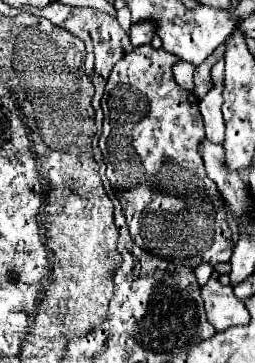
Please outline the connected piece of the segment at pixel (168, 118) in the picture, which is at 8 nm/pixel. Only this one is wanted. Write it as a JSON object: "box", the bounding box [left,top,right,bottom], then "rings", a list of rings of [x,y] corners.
{"box":[99,45,233,267],"rings":[[[141,45],[113,67],[101,99],[105,119],[103,133],[99,135],[99,147],[103,151],[103,163],[107,165],[107,179],[123,205],[123,215],[133,241],[147,253],[175,265],[197,267],[203,261],[215,265],[215,253],[225,253],[221,255],[221,261],[229,261],[233,253],[231,229],[225,221],[225,201],[219,197],[213,181],[207,179],[201,155],[197,151],[201,137],[205,137],[199,99],[193,91],[187,91],[175,83],[171,69],[177,61],[177,55],[165,49]]]}

